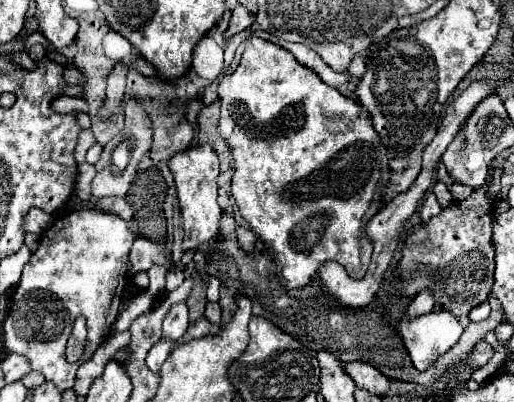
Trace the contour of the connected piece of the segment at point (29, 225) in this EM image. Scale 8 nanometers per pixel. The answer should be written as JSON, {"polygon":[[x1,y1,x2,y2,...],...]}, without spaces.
{"polygon":[[31,208,31,210,29,210,29,214,25,216,23,230,25,230,25,232,33,232,33,234,39,234,39,236,41,236,41,234,49,228,51,220,53,220,53,214,47,214,47,212,39,210,39,208]]}

